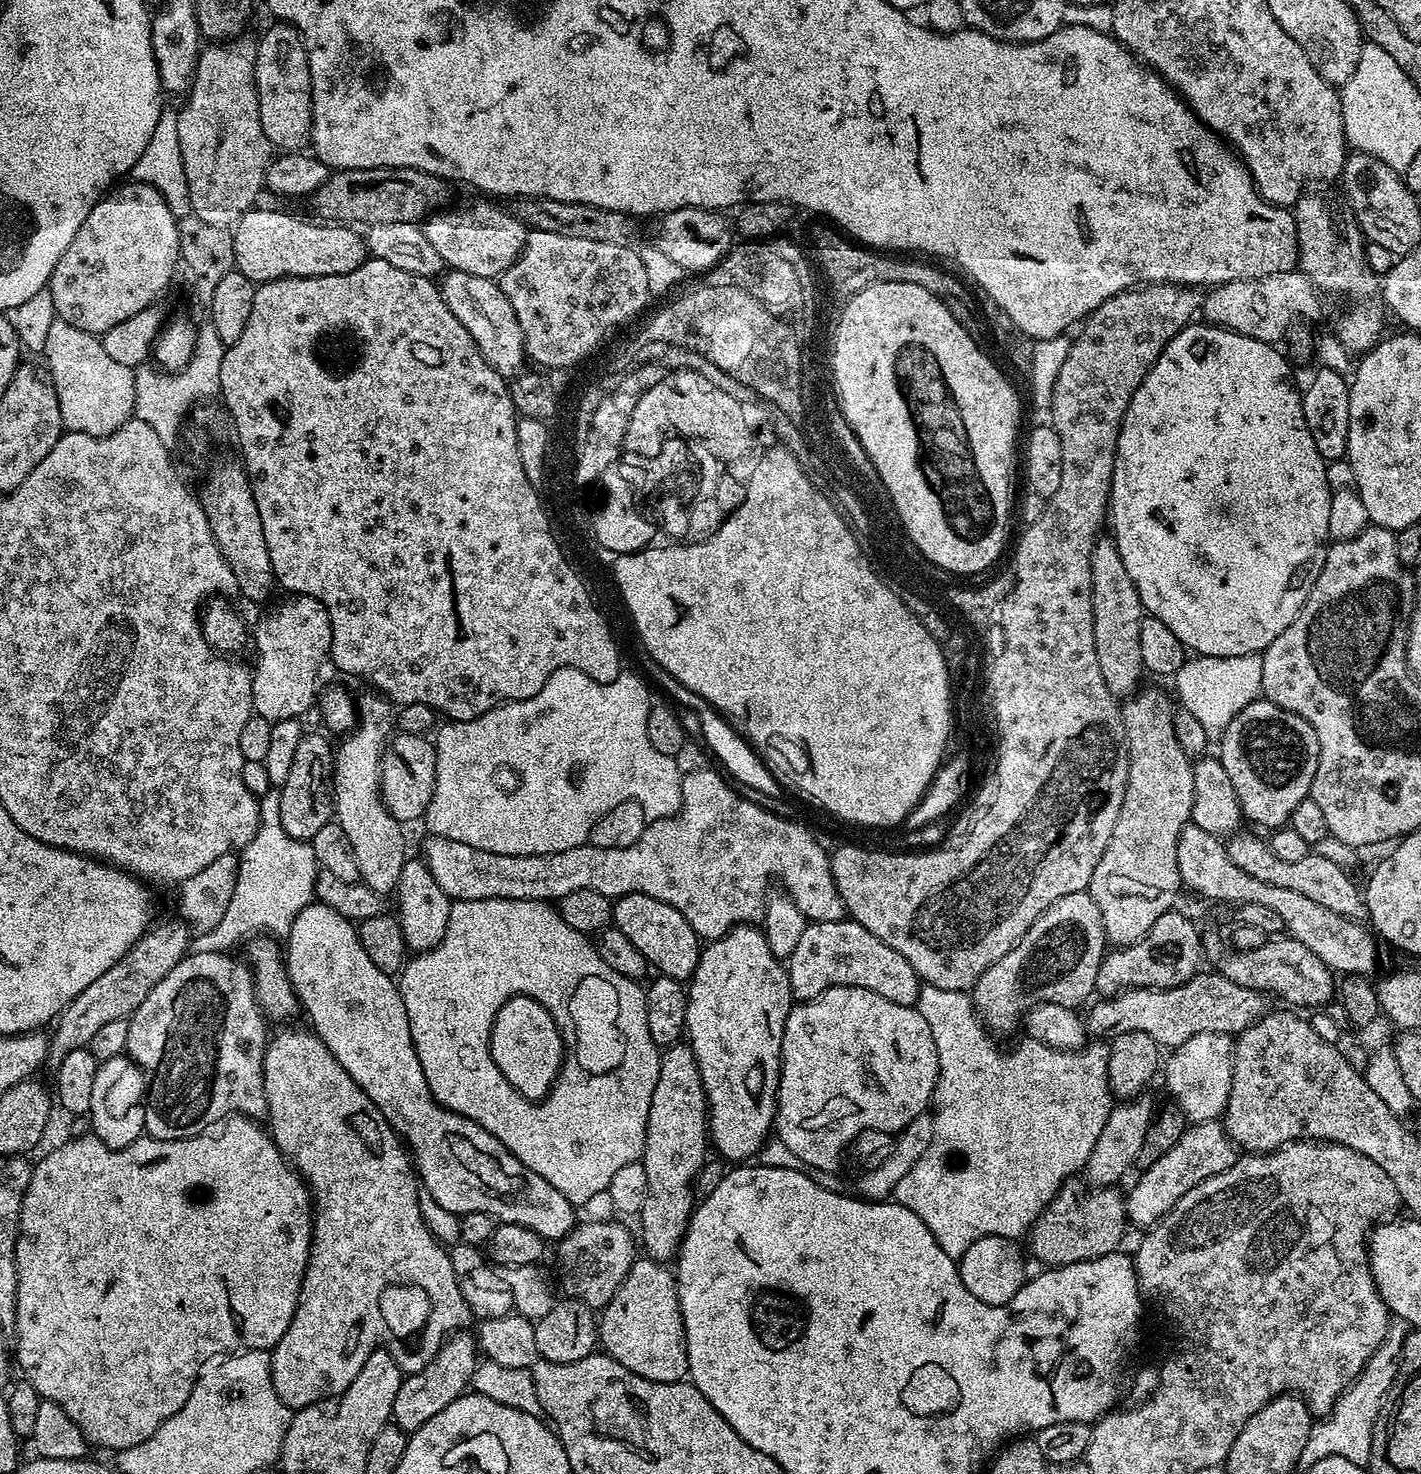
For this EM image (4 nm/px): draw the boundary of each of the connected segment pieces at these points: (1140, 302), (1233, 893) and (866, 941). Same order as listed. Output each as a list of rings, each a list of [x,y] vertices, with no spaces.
[[[1145,284],[1106,298],[1102,306],[1098,306],[1087,316],[1087,323],[1071,341],[1066,362],[1063,363],[1057,381],[1054,382],[1050,409],[1050,427],[1055,430],[1062,442],[1062,483],[1058,490],[1054,490],[1052,496],[1047,497],[1038,522],[1027,525],[1020,540],[1014,544],[1014,548],[1020,552],[1020,584],[1016,587],[1016,598],[1024,598],[1026,612],[1034,610],[1034,620],[1038,618],[1054,626],[1056,630],[1064,632],[1066,636],[1084,634],[1088,632],[1090,624],[1094,624],[1090,622],[1090,618],[1094,618],[1094,614],[1090,614],[1090,558],[1101,535],[1100,527],[1103,524],[1105,527],[1110,516],[1116,443],[1124,415],[1130,406],[1130,398],[1134,398],[1138,386],[1142,386],[1146,374],[1154,366],[1154,362],[1158,362],[1170,338],[1178,335],[1181,328],[1193,323],[1201,312],[1202,296],[1195,287],[1183,284]]]
[[[1191,822],[1184,825],[1178,838],[1178,870],[1181,885],[1187,891],[1189,888],[1208,900],[1217,900],[1220,904],[1232,904],[1231,906],[1259,902],[1261,906],[1274,910],[1274,914],[1282,918],[1284,932],[1291,939],[1302,942],[1310,954],[1318,954],[1318,958],[1322,958],[1322,962],[1326,962],[1333,973],[1345,977],[1373,975],[1372,971],[1376,968],[1377,937],[1367,923],[1334,914],[1334,910],[1326,910],[1326,906],[1318,906],[1318,902],[1305,898],[1294,890],[1270,886],[1270,882],[1262,882],[1259,878],[1246,874],[1246,870],[1230,862],[1225,841],[1202,830],[1202,826]]]
[[[851,918],[808,923],[794,954],[788,956],[786,967],[796,1002],[813,1000],[831,988],[861,988],[874,990],[874,994],[882,994],[882,998],[890,998],[890,1002],[898,1002],[898,1006],[913,1006],[922,987],[914,966],[910,966],[898,950],[886,946],[882,938],[874,938],[866,926]]]

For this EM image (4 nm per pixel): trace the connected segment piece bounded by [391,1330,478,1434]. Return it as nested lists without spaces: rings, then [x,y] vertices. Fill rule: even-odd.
[[[453,1331],[441,1343],[434,1358],[422,1370],[405,1375],[398,1386],[398,1395],[394,1398],[391,1423],[403,1432],[417,1432],[434,1414],[446,1410],[450,1402],[463,1396],[472,1383],[472,1375],[478,1365],[477,1338],[471,1331]]]

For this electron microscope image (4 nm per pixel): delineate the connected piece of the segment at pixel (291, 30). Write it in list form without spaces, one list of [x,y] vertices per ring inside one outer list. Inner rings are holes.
[[[272,22],[256,40],[254,82],[258,90],[258,118],[262,122],[262,134],[280,152],[298,152],[309,143],[312,134],[312,79],[308,65],[308,51],[304,38],[293,24]]]

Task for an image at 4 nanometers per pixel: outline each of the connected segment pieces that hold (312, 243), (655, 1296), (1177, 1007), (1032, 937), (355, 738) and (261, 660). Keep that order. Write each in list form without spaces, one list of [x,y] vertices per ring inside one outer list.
[[[253,206],[245,212],[234,225],[233,246],[236,259],[235,271],[246,274],[257,285],[268,280],[285,280],[287,276],[333,276],[334,274],[350,274],[350,270],[358,270],[365,260],[369,259],[368,249],[364,247],[363,239],[357,229],[342,224],[329,224],[299,220],[288,212],[279,212],[276,208],[260,208]]]
[[[638,1258],[630,1266],[630,1274],[618,1286],[614,1298],[598,1316],[598,1344],[626,1370],[659,1384],[675,1384],[688,1376],[688,1347],[682,1310],[676,1293],[676,1277],[667,1263],[651,1258]]]
[[[1215,970],[1197,971],[1196,975],[1188,979],[1182,986],[1173,988],[1127,988],[1117,996],[1097,999],[1096,1005],[1086,1012],[1086,1027],[1093,1037],[1113,1038],[1120,1034],[1128,1034],[1130,1031],[1141,1031],[1150,1034],[1154,1042],[1165,1049],[1174,1050],[1186,1038],[1194,1034],[1210,1034],[1221,1032],[1227,1036],[1246,1031],[1249,1026],[1260,1019],[1266,1011],[1265,993],[1246,990],[1246,986],[1238,986],[1238,982],[1230,982],[1230,978],[1221,976]]]
[[[1088,891],[1058,898],[1026,930],[1010,954],[998,958],[970,989],[976,1015],[993,1034],[1012,1032],[1021,1027],[1030,1009],[1039,1004],[1076,1008],[1096,990],[1098,966],[1106,951],[1102,914]]]
[[[371,695],[359,697],[356,726],[339,741],[340,748],[338,744],[334,752],[334,820],[342,826],[354,850],[360,883],[375,892],[392,894],[410,852],[404,845],[401,821],[392,817],[380,797],[382,753],[394,732],[394,708],[385,697]]]
[[[292,594],[266,611],[252,628],[256,664],[252,666],[252,708],[255,715],[272,723],[301,719],[316,702],[316,678],[323,660],[331,653],[333,630],[329,612],[320,600]]]

